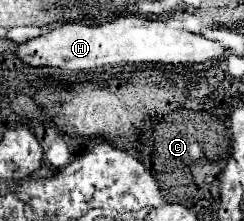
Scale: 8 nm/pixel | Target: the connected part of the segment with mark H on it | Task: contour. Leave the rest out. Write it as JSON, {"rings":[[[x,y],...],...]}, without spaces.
{"rings":[[[127,16],[107,24],[79,24],[69,22],[55,26],[53,30],[17,44],[17,58],[33,68],[39,66],[55,66],[63,70],[91,70],[99,66],[119,66],[119,64],[135,64],[135,62],[163,62],[163,64],[195,64],[219,58],[225,54],[219,42],[207,40],[201,34],[193,34],[187,30],[175,30],[167,26],[163,20],[145,20],[141,16]]]}

